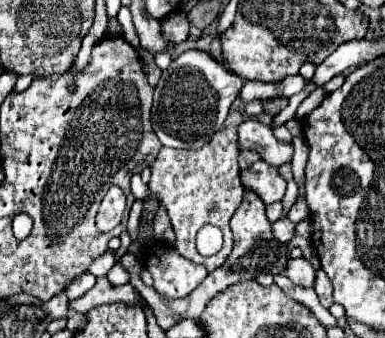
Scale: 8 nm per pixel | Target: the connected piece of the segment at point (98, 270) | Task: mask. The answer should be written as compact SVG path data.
M107 250L103 256L99 256L95 262L91 262L89 272L95 276L105 276L113 268L113 264L115 264L115 254L113 254L113 250Z

